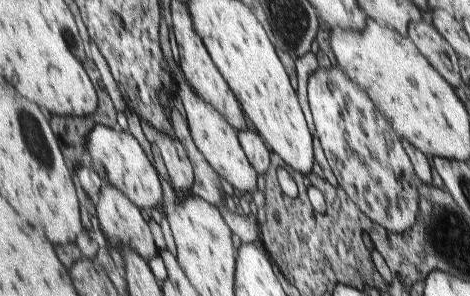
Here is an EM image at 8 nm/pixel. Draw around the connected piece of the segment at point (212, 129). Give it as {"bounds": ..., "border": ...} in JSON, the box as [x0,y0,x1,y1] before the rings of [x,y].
{"bounds":[174,74,257,193],"border":[[[184,74],[179,75],[179,79],[174,79],[178,85],[176,93],[181,97],[185,108],[185,117],[188,128],[201,155],[205,157],[207,163],[215,170],[217,175],[221,175],[226,181],[241,193],[253,193],[257,187],[257,172],[241,149],[237,141],[237,133],[233,126],[218,112],[216,108],[203,101],[194,91],[194,88],[184,79]]]}

